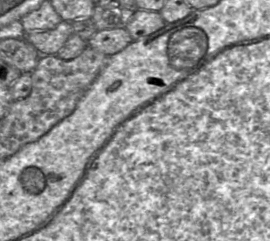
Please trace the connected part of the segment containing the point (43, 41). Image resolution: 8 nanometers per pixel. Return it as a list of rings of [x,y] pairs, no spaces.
[[[62,21],[50,30],[24,31],[24,37],[41,55],[56,55],[73,34],[72,23]]]

